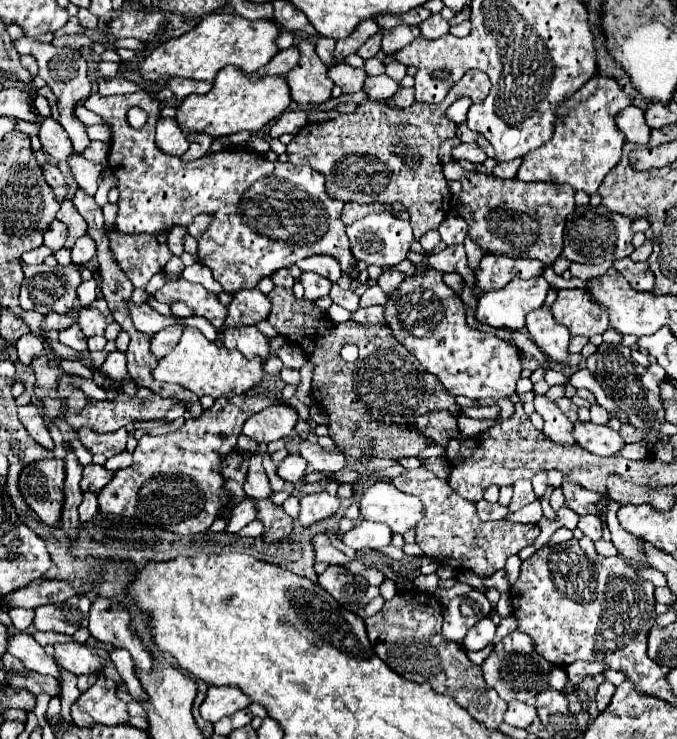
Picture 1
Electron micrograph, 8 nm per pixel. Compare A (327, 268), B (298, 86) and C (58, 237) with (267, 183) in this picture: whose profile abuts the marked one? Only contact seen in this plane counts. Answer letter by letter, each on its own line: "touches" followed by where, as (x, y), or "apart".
A: touches (323, 254)
B: apart
C: apart

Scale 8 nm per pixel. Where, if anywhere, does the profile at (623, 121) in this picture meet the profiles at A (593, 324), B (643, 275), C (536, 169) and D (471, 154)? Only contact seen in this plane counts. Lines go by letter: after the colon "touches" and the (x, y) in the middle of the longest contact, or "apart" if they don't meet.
A: apart
B: apart
C: touches (615, 122)
D: apart

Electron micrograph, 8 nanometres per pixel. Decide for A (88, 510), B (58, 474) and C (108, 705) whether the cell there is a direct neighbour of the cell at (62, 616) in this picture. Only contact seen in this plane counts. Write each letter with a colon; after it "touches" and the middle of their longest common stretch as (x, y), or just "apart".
A: apart
B: apart
C: apart

